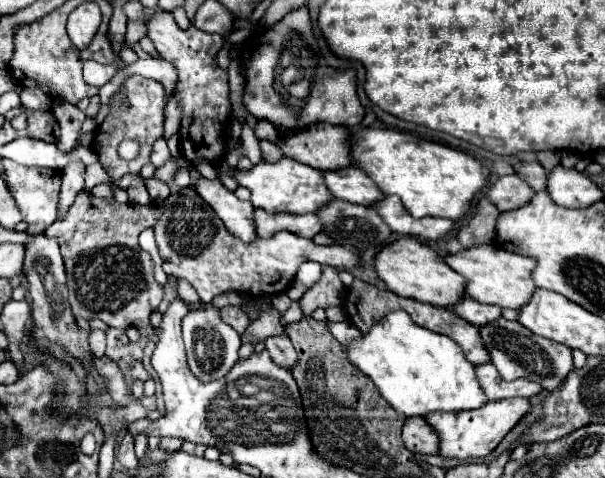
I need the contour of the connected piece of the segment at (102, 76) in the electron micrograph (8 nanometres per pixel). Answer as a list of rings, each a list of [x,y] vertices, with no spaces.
[[[112,44],[112,50],[116,54],[116,64],[98,64],[98,62],[93,60],[86,60],[84,62],[84,80],[86,80],[86,84],[102,88],[106,82],[112,80],[116,70],[124,66],[124,62],[118,56],[118,46],[116,44]]]

